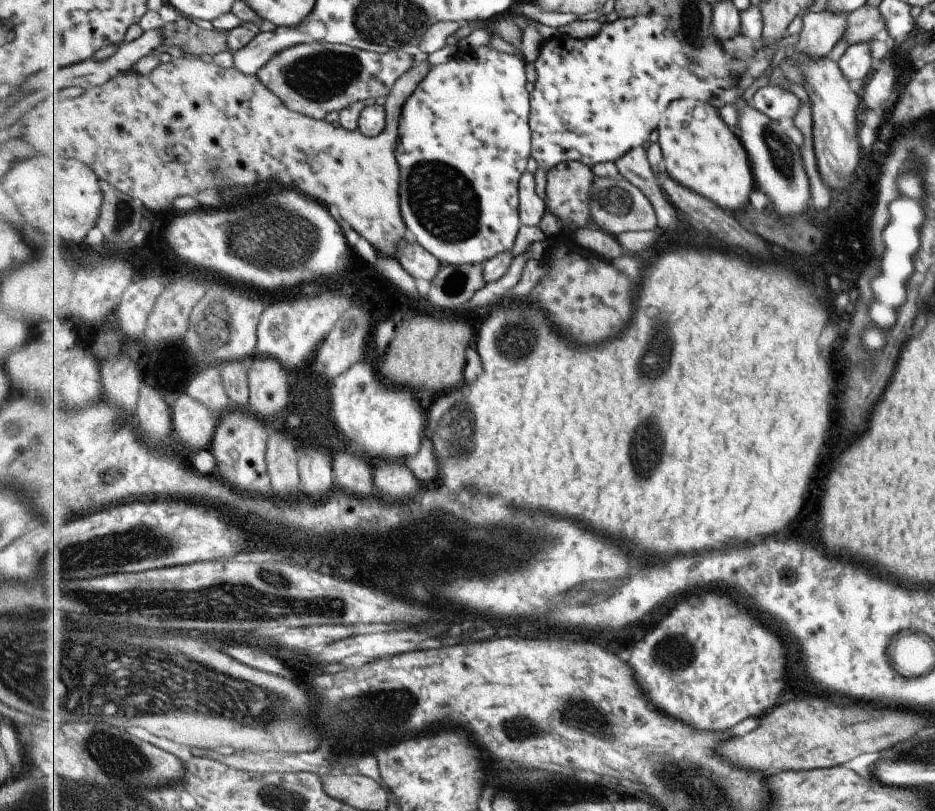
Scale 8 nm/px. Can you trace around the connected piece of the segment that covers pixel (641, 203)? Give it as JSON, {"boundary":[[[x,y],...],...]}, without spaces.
{"boundary":[[[622,175],[619,178],[595,176],[594,186],[591,188],[591,216],[595,226],[611,236],[617,237],[629,231],[659,230],[657,211],[651,200]]]}

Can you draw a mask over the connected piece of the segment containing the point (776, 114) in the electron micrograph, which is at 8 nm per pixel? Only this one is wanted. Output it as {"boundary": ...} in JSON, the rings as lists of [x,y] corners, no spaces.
{"boundary":[[[767,85],[756,91],[752,96],[751,103],[759,109],[759,112],[776,121],[782,121],[785,118],[793,120],[801,106],[801,100],[791,91]]]}

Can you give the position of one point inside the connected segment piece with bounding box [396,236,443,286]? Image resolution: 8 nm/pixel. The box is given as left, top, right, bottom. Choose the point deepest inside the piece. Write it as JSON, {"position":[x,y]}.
{"position":[413,256]}

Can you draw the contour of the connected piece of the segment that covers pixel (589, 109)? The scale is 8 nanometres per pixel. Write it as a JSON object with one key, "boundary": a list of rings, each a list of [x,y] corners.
{"boundary":[[[639,14],[635,18],[619,18],[612,23],[603,24],[601,32],[593,38],[577,39],[573,36],[561,33],[555,38],[550,38],[542,45],[539,60],[535,62],[534,68],[536,69],[536,82],[534,83],[534,89],[531,94],[531,132],[532,132],[532,157],[538,163],[538,166],[549,170],[558,164],[563,162],[584,162],[587,166],[593,167],[603,162],[616,162],[619,158],[623,158],[627,152],[643,146],[651,132],[658,130],[660,118],[663,116],[663,111],[669,108],[669,105],[674,100],[681,99],[693,99],[697,101],[709,102],[711,99],[717,98],[718,95],[725,92],[732,87],[737,86],[740,83],[741,76],[745,70],[749,68],[755,62],[755,56],[757,50],[764,44],[762,40],[751,40],[745,36],[745,32],[741,30],[733,40],[729,42],[719,42],[717,40],[717,34],[715,34],[715,28],[712,27],[707,38],[705,38],[703,47],[695,47],[687,42],[683,42],[673,32],[671,26],[669,26],[669,20],[663,16],[663,14]]]}

